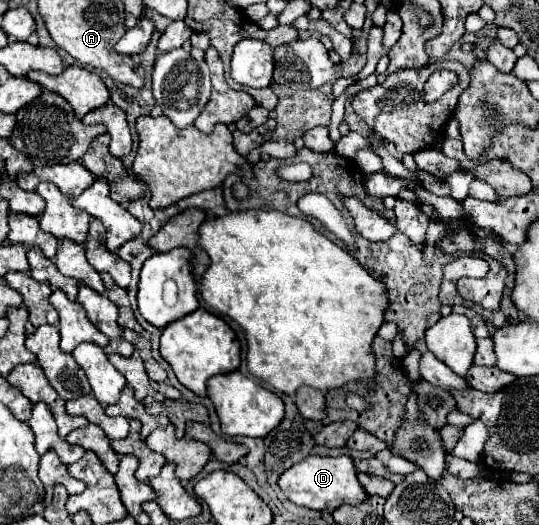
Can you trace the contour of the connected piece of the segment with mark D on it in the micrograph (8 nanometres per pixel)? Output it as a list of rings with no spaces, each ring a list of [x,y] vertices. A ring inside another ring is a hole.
[[[309,455],[307,459],[299,461],[297,465],[289,467],[281,477],[279,477],[279,487],[285,493],[289,501],[293,501],[299,507],[307,509],[337,509],[341,505],[361,505],[367,499],[365,489],[357,481],[357,469],[347,455],[339,457],[319,457],[319,455]]]

